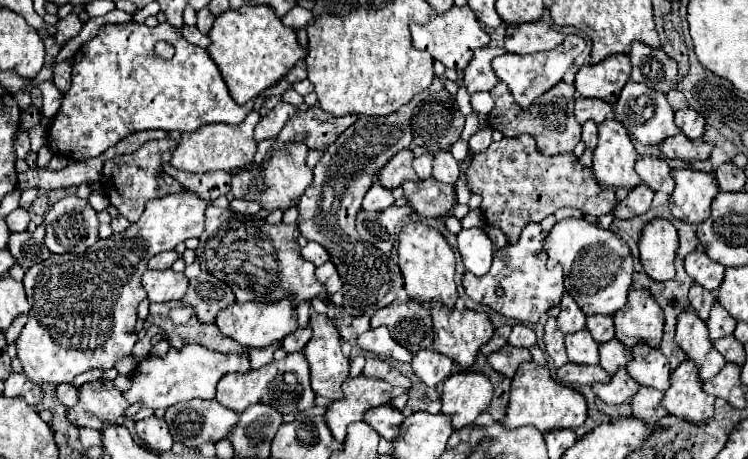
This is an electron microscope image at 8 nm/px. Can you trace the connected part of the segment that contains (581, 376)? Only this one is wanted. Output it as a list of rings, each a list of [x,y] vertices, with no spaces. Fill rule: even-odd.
[[[565,363],[563,367],[559,367],[557,377],[561,381],[581,383],[581,385],[591,385],[595,381],[607,383],[611,379],[611,375],[603,371],[601,365],[571,365],[571,363]]]

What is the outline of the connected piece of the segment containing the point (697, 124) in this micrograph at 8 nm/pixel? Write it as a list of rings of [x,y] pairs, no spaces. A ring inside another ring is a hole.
[[[683,109],[675,111],[675,125],[689,137],[689,139],[701,139],[705,133],[705,119],[693,111],[693,109]]]

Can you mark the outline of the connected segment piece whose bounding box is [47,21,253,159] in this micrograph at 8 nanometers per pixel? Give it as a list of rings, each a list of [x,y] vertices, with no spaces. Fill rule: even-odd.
[[[133,21],[129,23],[123,23],[123,25],[103,25],[97,33],[97,37],[93,37],[91,41],[87,41],[73,57],[73,83],[71,87],[67,89],[67,93],[63,93],[63,99],[61,99],[61,107],[57,111],[55,117],[51,117],[51,123],[47,127],[47,147],[53,151],[53,155],[61,155],[61,157],[67,157],[67,159],[89,159],[89,157],[97,157],[101,153],[105,153],[109,147],[113,147],[117,141],[121,141],[123,137],[135,133],[135,131],[143,131],[143,129],[163,129],[163,131],[195,131],[199,129],[201,125],[207,125],[207,123],[229,123],[229,125],[237,125],[245,119],[247,113],[251,113],[253,109],[253,101],[247,101],[245,105],[239,105],[233,101],[233,97],[229,95],[229,89],[217,69],[217,65],[211,61],[209,53],[203,49],[203,47],[195,47],[191,45],[189,41],[183,39],[181,31],[179,29],[173,29],[171,23],[159,23],[157,27],[147,27],[147,25],[137,25]],[[163,39],[163,41],[169,41],[171,45],[175,45],[175,57],[171,61],[163,61],[163,59],[157,59],[153,55],[153,45]]]

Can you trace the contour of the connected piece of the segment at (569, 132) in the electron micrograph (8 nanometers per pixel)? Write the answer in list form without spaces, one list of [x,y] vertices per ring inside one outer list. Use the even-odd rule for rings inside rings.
[[[501,81],[491,89],[491,97],[495,101],[495,107],[487,115],[487,125],[491,129],[501,131],[505,137],[517,137],[521,133],[529,133],[543,155],[559,155],[559,153],[571,153],[581,139],[581,125],[575,121],[571,105],[575,103],[575,85],[559,81],[559,85],[553,85],[543,97],[535,99],[531,103],[531,109],[515,109],[515,99],[511,97],[511,91]]]

